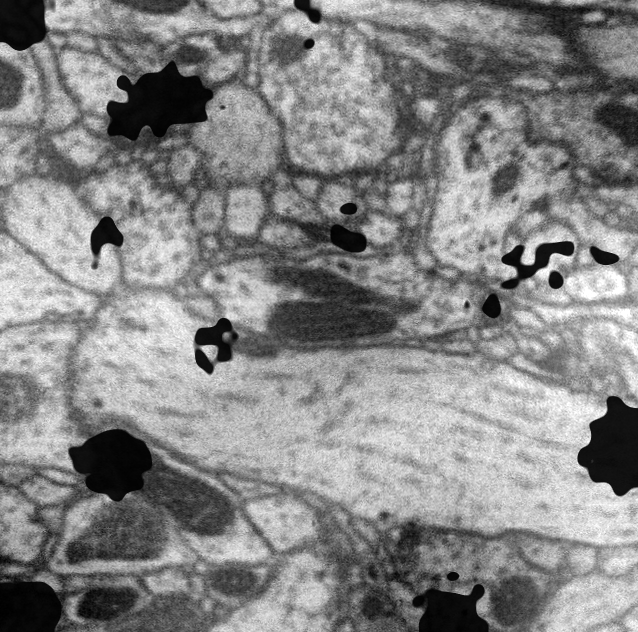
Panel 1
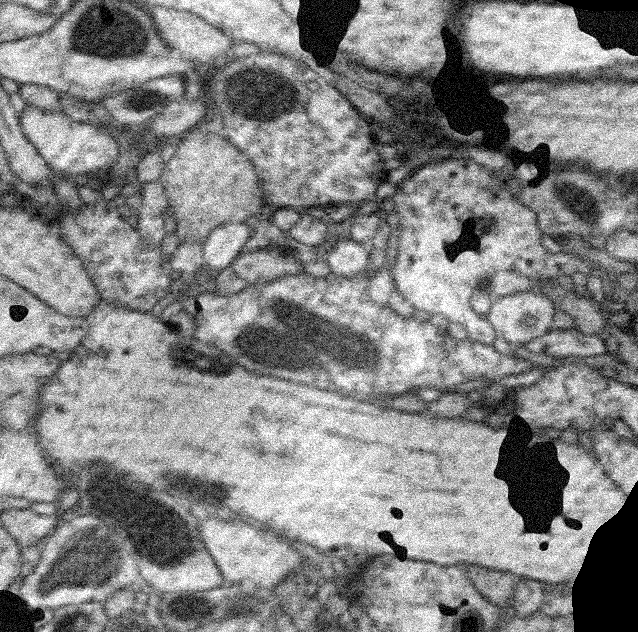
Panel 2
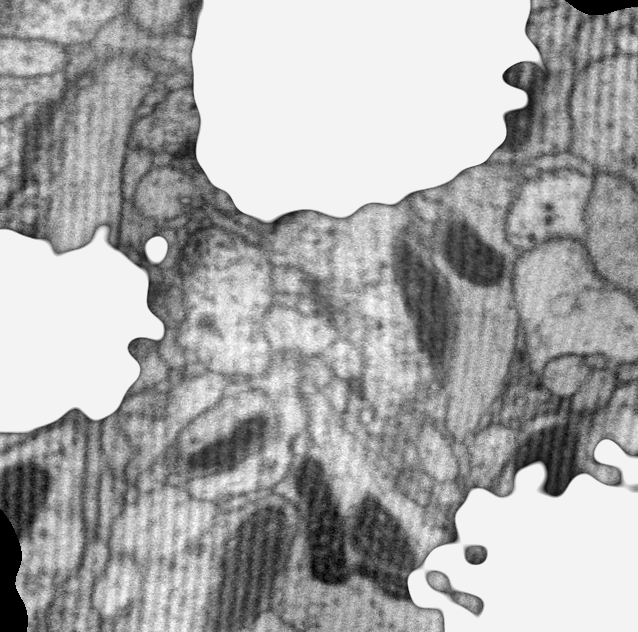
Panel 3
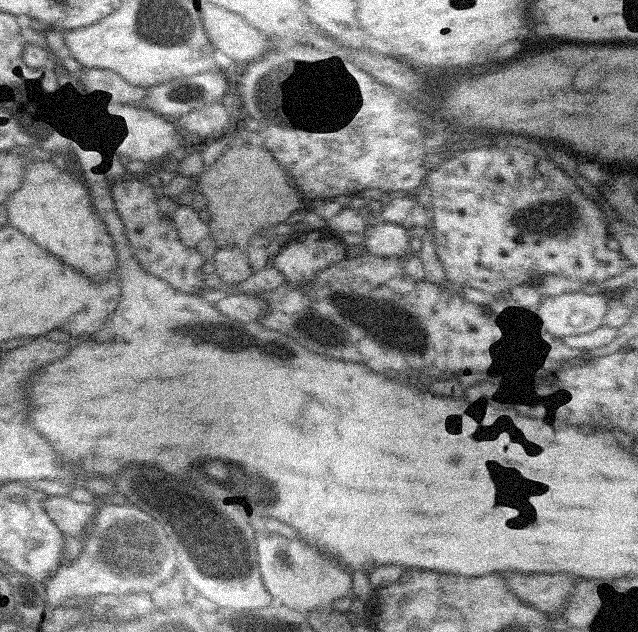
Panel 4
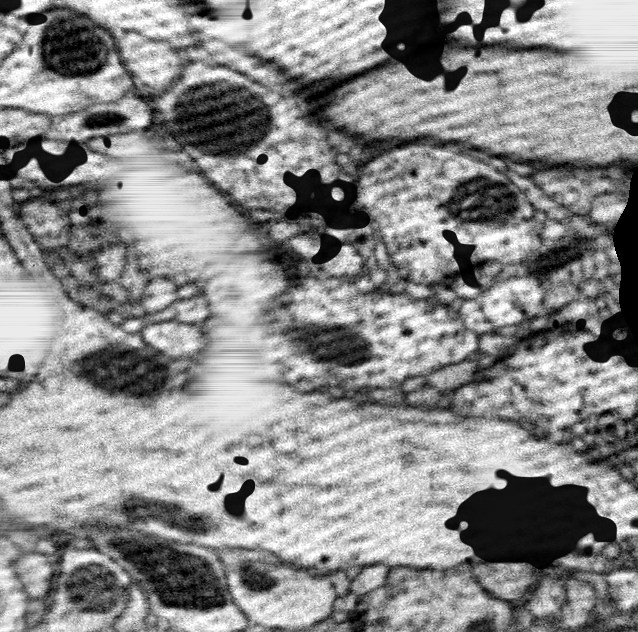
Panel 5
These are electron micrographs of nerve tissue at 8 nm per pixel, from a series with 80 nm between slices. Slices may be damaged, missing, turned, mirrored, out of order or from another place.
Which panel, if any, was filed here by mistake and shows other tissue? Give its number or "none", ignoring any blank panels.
3

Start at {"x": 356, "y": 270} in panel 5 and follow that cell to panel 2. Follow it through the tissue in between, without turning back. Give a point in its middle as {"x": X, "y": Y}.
{"x": 347, "y": 259}

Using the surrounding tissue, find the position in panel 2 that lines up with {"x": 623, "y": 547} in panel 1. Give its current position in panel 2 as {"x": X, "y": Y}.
{"x": 566, "y": 586}

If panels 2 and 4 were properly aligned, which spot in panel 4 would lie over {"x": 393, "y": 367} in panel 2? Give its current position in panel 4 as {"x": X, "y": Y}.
{"x": 435, "y": 343}

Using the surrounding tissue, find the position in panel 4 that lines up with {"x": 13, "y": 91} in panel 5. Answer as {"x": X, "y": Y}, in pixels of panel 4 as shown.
{"x": 110, "y": 51}

